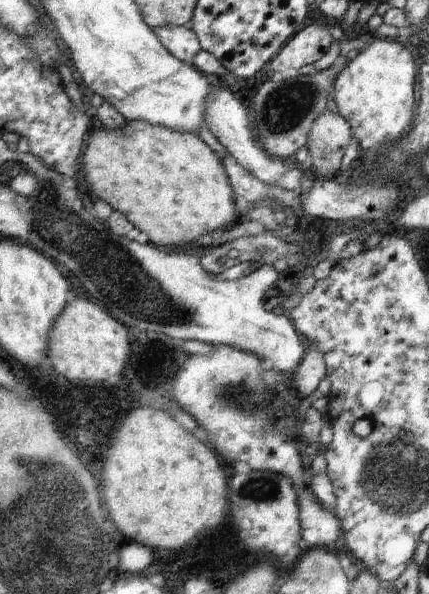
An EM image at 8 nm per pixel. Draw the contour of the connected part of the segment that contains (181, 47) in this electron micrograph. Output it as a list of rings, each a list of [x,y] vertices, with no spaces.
[[[155,26],[153,28],[169,51],[179,59],[194,65],[194,57],[204,49],[201,40],[191,26]]]

